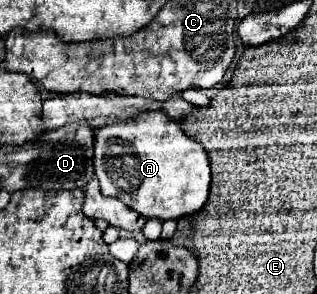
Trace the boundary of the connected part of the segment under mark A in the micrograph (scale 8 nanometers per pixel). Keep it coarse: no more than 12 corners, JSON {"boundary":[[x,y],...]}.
{"boundary":[[161,111],[95,129],[101,193],[143,217],[205,205],[201,143]]}

